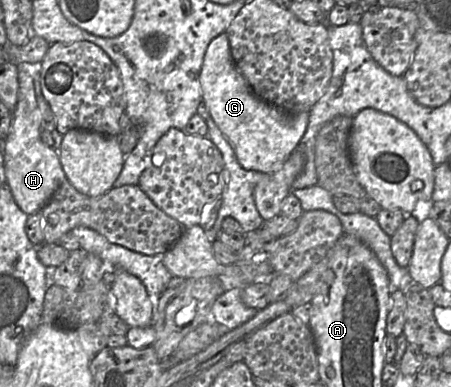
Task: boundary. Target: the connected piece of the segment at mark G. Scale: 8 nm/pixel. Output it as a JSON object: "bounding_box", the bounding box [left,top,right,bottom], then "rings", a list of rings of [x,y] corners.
{"bounding_box":[199,33,309,173],"rings":[[[221,33],[209,43],[199,81],[203,102],[232,146],[241,167],[262,173],[280,170],[304,136],[309,112],[289,114],[256,96],[234,64],[226,33]]]}

